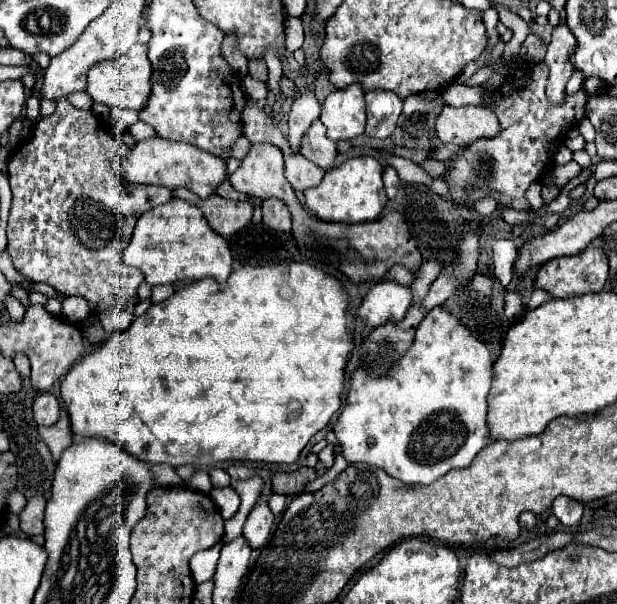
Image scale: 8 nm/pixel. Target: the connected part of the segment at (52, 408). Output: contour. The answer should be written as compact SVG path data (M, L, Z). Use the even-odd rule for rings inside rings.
M43 392L37 396L33 404L33 416L39 426L53 426L59 420L59 400L51 392Z

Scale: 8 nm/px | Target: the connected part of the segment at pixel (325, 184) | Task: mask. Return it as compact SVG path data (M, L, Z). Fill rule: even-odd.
M373 156L349 158L345 164L327 170L323 182L305 190L307 210L327 222L371 222L377 220L387 204L383 188L383 166Z

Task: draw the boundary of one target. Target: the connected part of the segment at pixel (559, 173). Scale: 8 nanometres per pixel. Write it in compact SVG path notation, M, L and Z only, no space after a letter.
M571 160L571 162L563 164L563 166L553 166L555 184L557 184L559 188L563 188L571 178L575 178L575 176L579 174L579 170L581 170L581 166L579 166L575 160Z

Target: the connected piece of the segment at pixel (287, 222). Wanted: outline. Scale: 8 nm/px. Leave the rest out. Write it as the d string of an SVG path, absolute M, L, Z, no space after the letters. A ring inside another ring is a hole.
M277 198L263 200L261 212L263 212L263 224L265 226L269 226L273 230L281 230L281 232L291 230L291 214L281 200L277 200Z

